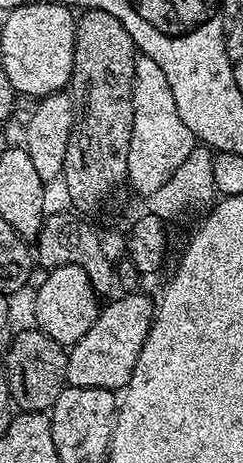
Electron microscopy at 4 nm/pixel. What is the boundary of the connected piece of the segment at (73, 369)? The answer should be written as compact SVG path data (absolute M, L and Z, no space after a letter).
M122 293L111 298L107 302L111 303L99 310L92 329L88 329L88 333L72 345L73 349L67 350L66 382L69 386L108 389L115 393L125 388L132 377L132 369L136 369L136 361L140 357L140 349L144 349L150 326L154 323L155 300L142 294Z

